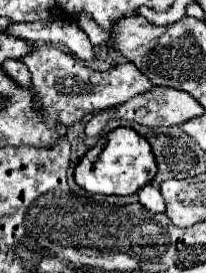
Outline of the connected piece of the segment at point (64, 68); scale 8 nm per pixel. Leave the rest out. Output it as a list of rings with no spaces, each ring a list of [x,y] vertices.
[[[36,45],[32,53],[22,57],[22,61],[32,73],[32,87],[38,95],[36,99],[42,103],[44,119],[48,125],[52,125],[54,121],[72,125],[90,111],[122,105],[134,95],[142,95],[152,89],[150,79],[146,79],[146,75],[142,75],[142,71],[134,67],[134,63],[122,63],[110,71],[100,73],[90,67],[84,67],[78,59],[52,45]]]

